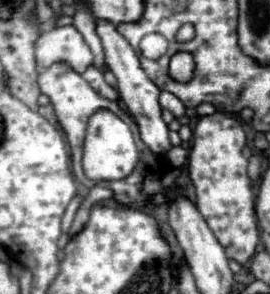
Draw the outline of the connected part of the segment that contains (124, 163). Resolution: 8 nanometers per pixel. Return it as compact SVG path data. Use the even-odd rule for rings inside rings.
M97 109L89 117L87 125L87 137L83 147L83 171L93 181L113 181L113 179L125 179L135 163L139 159L139 151L133 141L133 133L125 121L121 121L115 113L109 109Z

